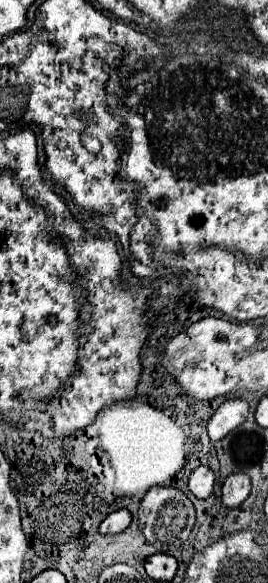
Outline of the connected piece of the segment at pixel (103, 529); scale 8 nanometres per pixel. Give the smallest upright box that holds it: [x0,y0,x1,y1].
[99,508,131,534]

